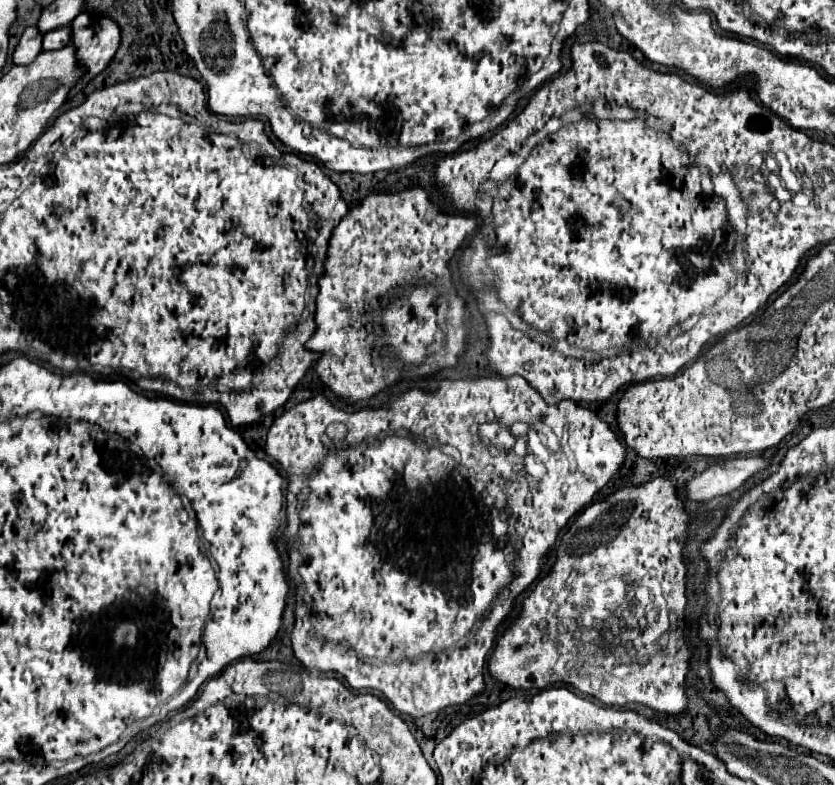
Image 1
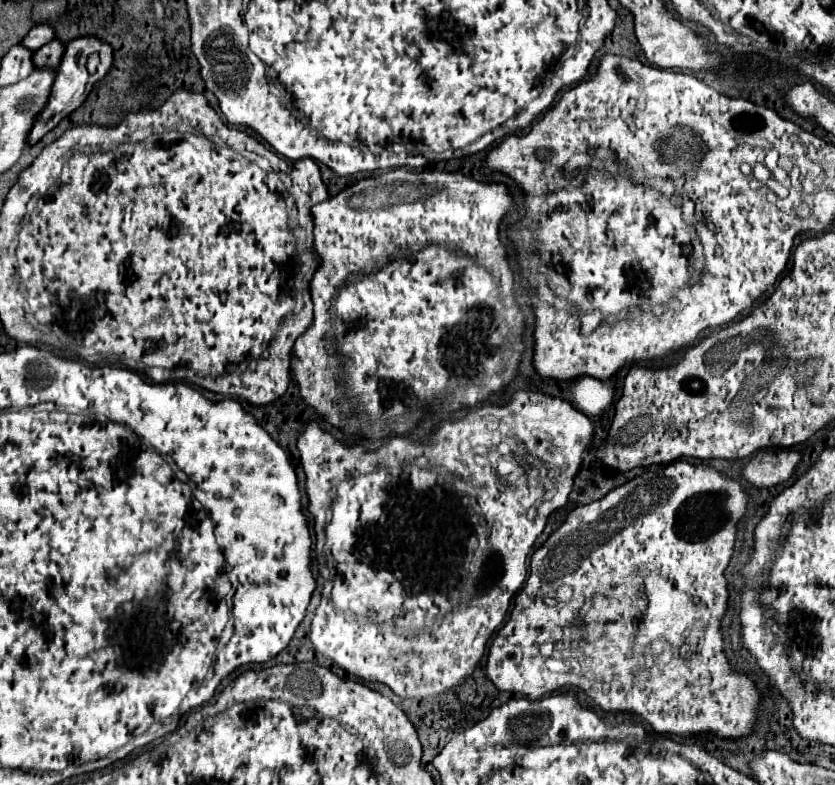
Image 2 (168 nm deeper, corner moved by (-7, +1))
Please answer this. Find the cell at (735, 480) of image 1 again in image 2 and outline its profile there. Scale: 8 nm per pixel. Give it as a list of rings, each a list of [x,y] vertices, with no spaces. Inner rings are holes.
[[[762,450],[742,468],[742,478],[758,488],[782,484],[792,476],[800,456],[794,450]]]

